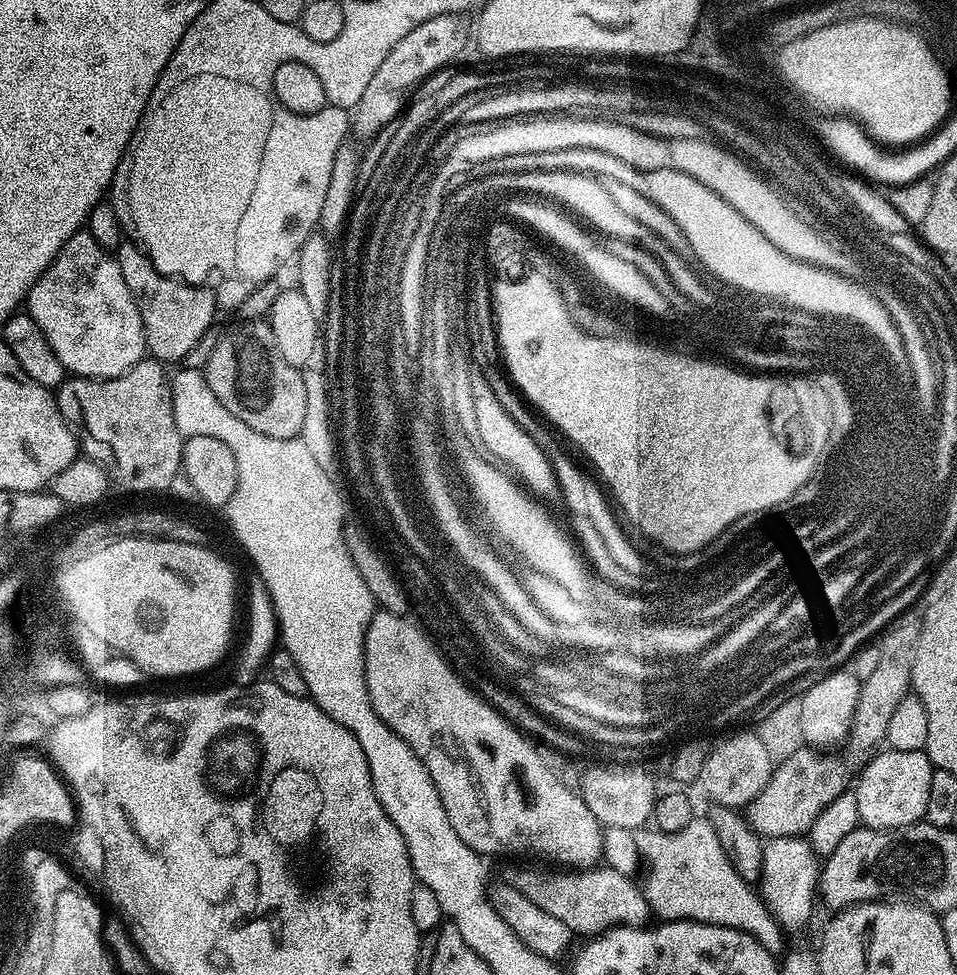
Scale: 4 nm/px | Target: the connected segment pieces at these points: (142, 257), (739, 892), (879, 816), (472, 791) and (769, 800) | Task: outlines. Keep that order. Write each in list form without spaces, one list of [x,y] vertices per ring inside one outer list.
[[[121,243],[114,255],[122,270],[122,278],[126,278],[126,286],[130,286],[130,294],[138,298],[147,351],[161,362],[190,355],[218,313],[217,293],[207,286],[188,285],[180,280],[158,281],[149,269],[150,258],[135,243]]]
[[[693,818],[690,823],[677,832],[661,832],[659,830],[640,830],[636,832],[636,841],[640,851],[643,867],[648,867],[648,873],[642,879],[644,896],[648,900],[648,907],[653,913],[660,915],[661,921],[666,920],[697,920],[703,924],[717,924],[734,930],[742,930],[750,934],[770,954],[780,958],[785,955],[784,938],[786,932],[772,916],[771,910],[751,883],[739,876],[726,850],[722,848],[714,827],[705,818]]]
[[[888,748],[875,753],[861,768],[854,796],[858,804],[859,823],[863,827],[889,832],[892,828],[908,828],[924,820],[935,772],[925,751],[894,751]]]
[[[377,611],[364,635],[364,677],[366,690],[370,694],[372,709],[418,754],[418,758],[426,766],[434,786],[438,790],[438,798],[442,798],[442,810],[446,810],[446,818],[450,818],[450,826],[454,826],[454,834],[466,842],[481,857],[488,856],[541,856],[544,860],[553,860],[553,865],[567,866],[572,870],[581,868],[594,868],[601,863],[604,851],[604,838],[602,826],[590,814],[590,810],[583,801],[579,791],[567,788],[558,777],[552,773],[552,768],[540,757],[541,749],[524,733],[520,732],[504,716],[500,715],[491,704],[481,695],[477,694],[461,677],[455,667],[438,651],[437,645],[430,639],[429,633],[419,623],[411,624],[407,615],[398,612]]]
[[[811,746],[797,747],[773,767],[770,782],[746,807],[746,819],[761,838],[808,834],[815,819],[839,795],[849,791],[848,764],[828,750]]]

